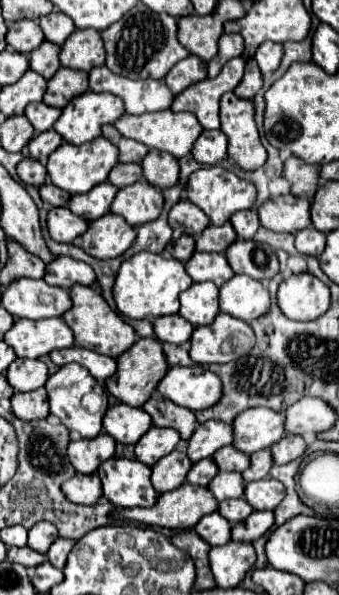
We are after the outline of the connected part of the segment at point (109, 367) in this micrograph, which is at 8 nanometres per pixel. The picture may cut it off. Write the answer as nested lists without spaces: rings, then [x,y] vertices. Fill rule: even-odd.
[[[67,347],[67,349],[55,349],[49,353],[51,361],[55,365],[65,365],[65,363],[79,363],[83,365],[97,381],[105,381],[107,377],[111,377],[117,369],[117,363],[113,357],[107,357],[107,355],[101,355],[97,351],[91,351],[91,349],[83,349],[83,347]]]

